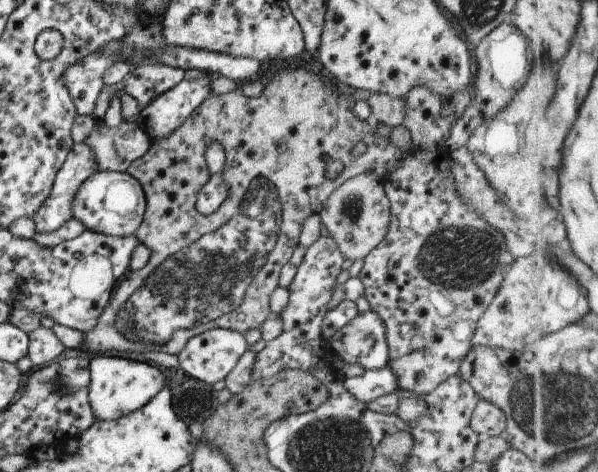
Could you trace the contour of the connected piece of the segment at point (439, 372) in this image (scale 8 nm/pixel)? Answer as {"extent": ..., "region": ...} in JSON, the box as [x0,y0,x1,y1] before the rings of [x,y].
{"extent":[357,150,514,397],"region":[[[414,150],[410,154],[406,153],[399,168],[396,168],[387,177],[382,177],[382,186],[388,199],[393,199],[390,204],[390,218],[388,223],[388,230],[385,237],[371,250],[363,260],[357,277],[362,283],[364,292],[362,296],[366,299],[369,307],[381,318],[384,325],[384,334],[386,339],[386,346],[388,349],[388,362],[387,366],[396,377],[397,388],[400,391],[408,391],[409,395],[418,395],[425,397],[429,395],[440,383],[445,379],[458,373],[458,367],[461,358],[469,351],[470,339],[473,335],[476,321],[480,315],[485,311],[485,308],[491,303],[493,296],[500,288],[500,283],[504,278],[506,272],[512,266],[514,257],[507,251],[505,247],[505,240],[502,233],[491,227],[487,222],[484,222],[481,217],[475,215],[465,202],[458,197],[457,192],[454,190],[453,182],[450,181],[449,164],[447,159],[447,151],[423,151]]]}

